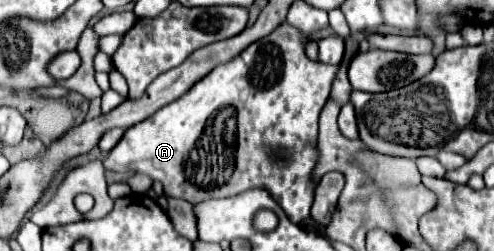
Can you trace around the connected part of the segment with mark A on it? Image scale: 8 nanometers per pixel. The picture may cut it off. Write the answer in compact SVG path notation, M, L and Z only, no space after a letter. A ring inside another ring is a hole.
M282 22L272 32L272 36L264 36L262 40L256 40L254 44L250 44L250 48L244 48L242 54L234 56L234 60L230 60L226 64L218 64L218 68L214 68L202 80L198 80L184 96L166 104L164 108L160 108L156 114L152 114L144 122L128 128L124 132L122 140L114 146L114 150L104 154L104 168L112 170L112 172L142 172L142 174L148 174L152 180L160 180L164 184L164 192L168 196L182 198L190 204L198 204L198 202L204 202L204 200L210 200L210 198L228 198L228 196L236 196L236 194L242 194L242 192L252 190L252 188L262 188L262 190L270 192L270 196L282 206L282 210L286 212L290 222L300 224L302 220L306 220L310 216L310 206L312 206L312 198L314 198L314 184L312 184L310 174L312 174L312 168L316 166L316 160L318 160L318 150L316 150L318 116L320 116L320 110L330 96L330 84L334 82L338 69L338 66L334 65L308 62L306 60L306 44L308 42L310 42L310 38L306 34L298 32L298 28ZM274 154L284 154L286 160L274 158Z

